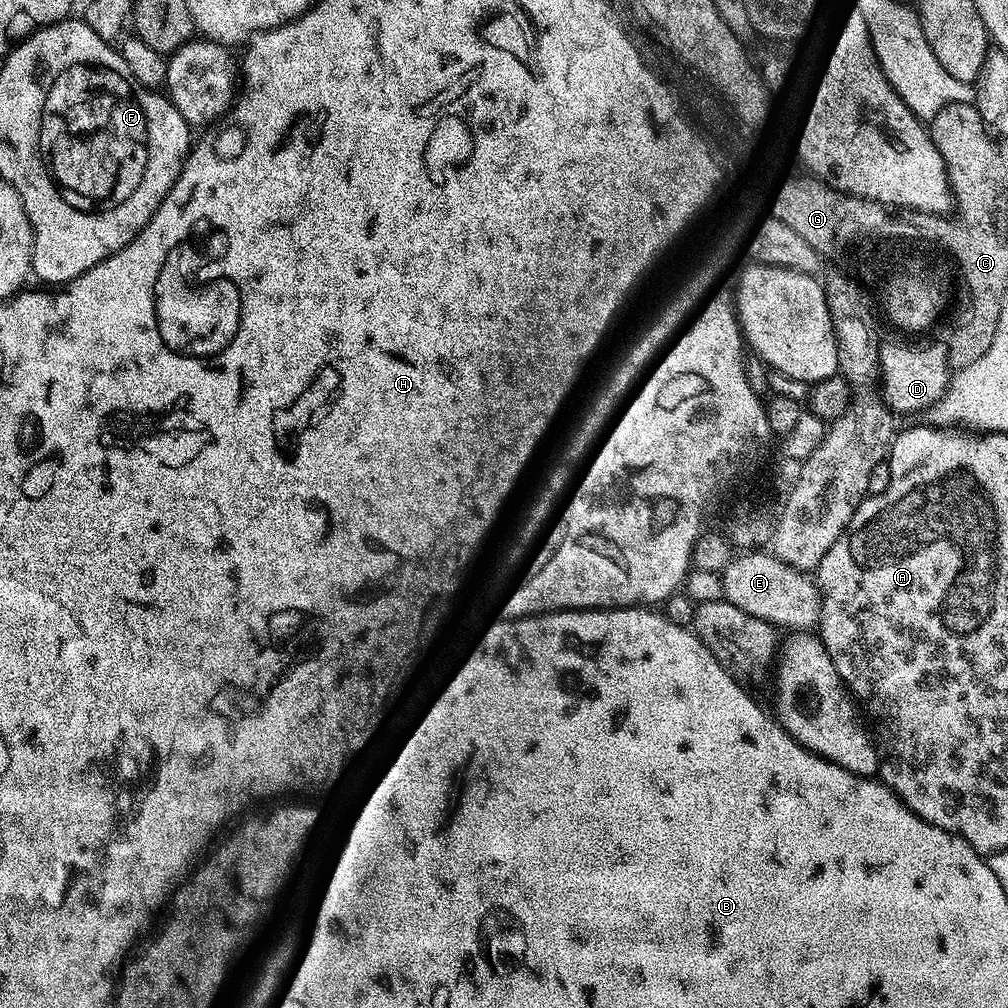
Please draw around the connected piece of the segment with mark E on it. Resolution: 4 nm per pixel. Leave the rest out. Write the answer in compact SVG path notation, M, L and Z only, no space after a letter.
M748 550L744 553L748 560L741 560L737 555L740 564L736 564L736 568L729 568L727 565L724 568L728 571L728 585L722 588L725 601L744 611L746 616L765 620L780 630L812 628L819 622L820 588L811 575L784 564L782 560L776 560L764 550Z

